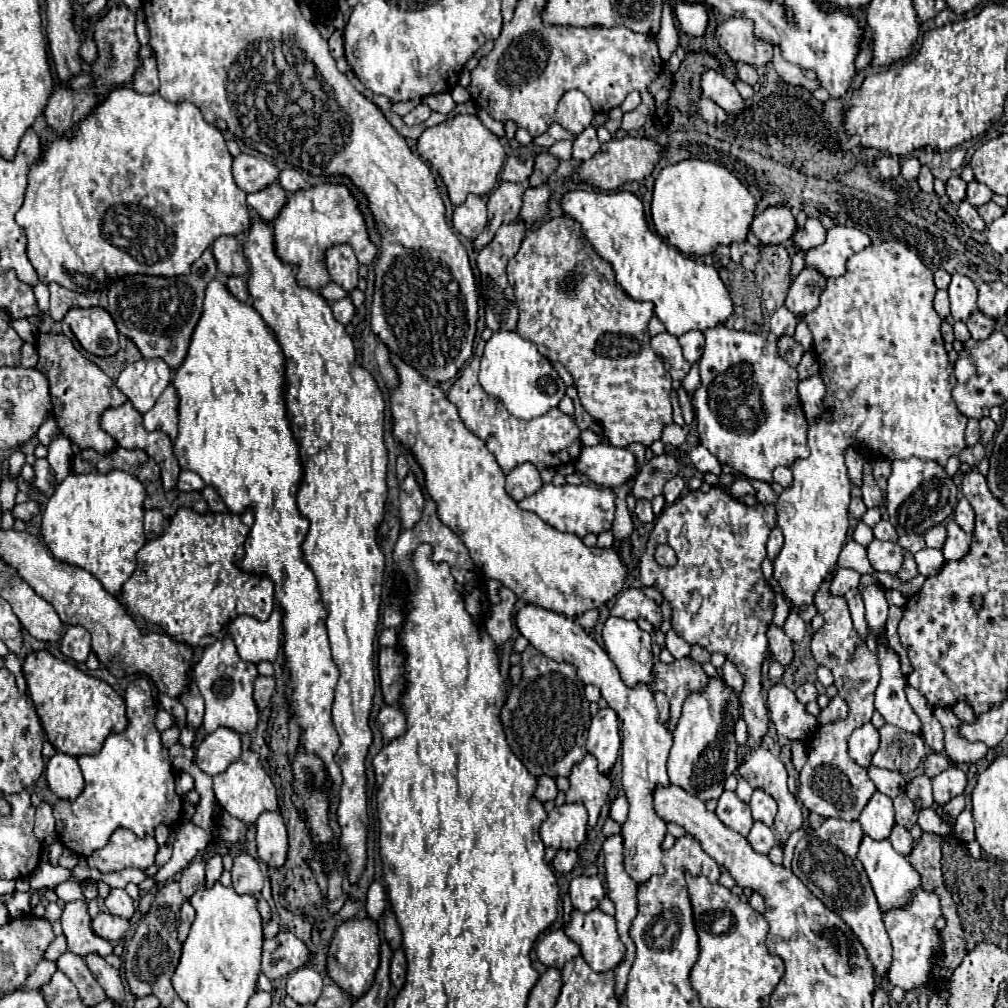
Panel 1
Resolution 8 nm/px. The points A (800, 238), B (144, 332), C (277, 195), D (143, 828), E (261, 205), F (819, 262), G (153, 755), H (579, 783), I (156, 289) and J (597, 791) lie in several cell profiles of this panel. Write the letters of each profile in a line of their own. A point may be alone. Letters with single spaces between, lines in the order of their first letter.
A
B I
C E
D G
F
H J

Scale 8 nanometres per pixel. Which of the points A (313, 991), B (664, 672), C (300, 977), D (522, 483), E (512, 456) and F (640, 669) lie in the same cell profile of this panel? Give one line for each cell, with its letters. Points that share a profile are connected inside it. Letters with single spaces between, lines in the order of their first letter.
A C
B
D
E
F

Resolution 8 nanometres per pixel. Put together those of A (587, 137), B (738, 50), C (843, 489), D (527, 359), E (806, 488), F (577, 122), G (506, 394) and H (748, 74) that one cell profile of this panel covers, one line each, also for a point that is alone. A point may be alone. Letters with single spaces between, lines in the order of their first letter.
A
B
C E
D G
F
H

